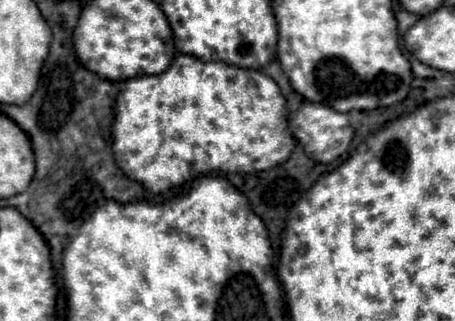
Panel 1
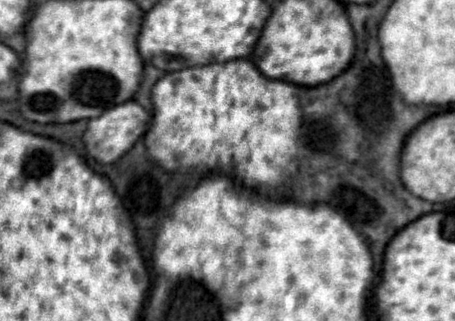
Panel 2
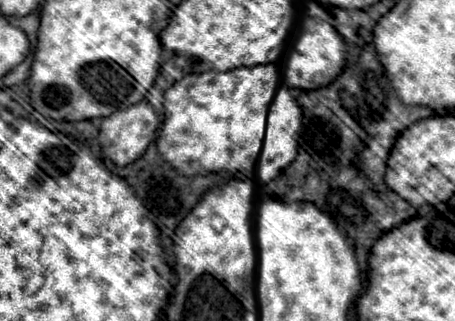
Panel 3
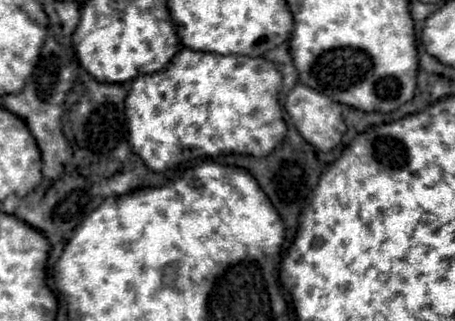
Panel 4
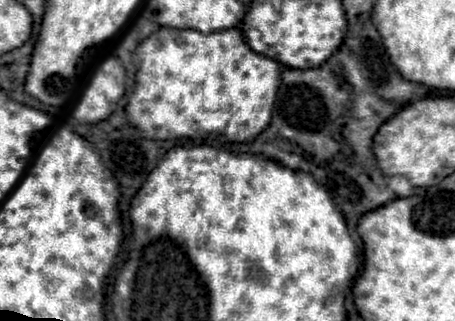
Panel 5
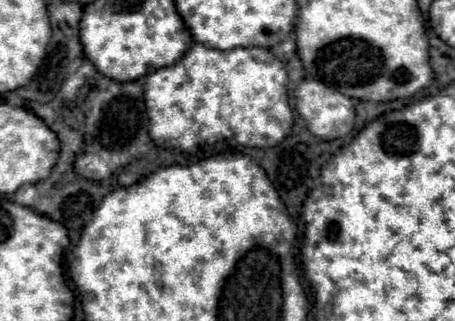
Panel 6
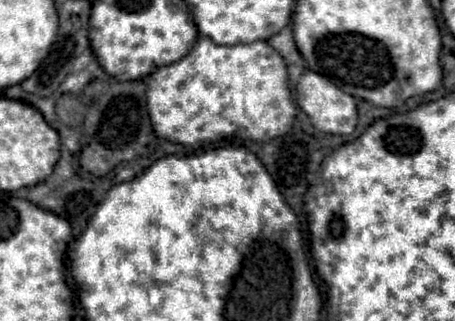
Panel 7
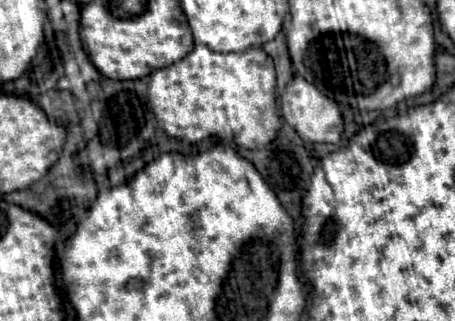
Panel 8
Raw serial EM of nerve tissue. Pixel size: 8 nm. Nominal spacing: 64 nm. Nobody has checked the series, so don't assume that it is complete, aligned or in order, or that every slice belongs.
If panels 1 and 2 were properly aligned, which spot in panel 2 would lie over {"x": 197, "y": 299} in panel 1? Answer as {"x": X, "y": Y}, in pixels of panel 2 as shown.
{"x": 239, "y": 306}

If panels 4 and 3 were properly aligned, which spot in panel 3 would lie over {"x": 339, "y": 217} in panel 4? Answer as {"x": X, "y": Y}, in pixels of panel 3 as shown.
{"x": 114, "y": 227}

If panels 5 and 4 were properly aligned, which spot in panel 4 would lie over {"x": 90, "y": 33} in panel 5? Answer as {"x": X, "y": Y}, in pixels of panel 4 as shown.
{"x": 367, "y": 36}

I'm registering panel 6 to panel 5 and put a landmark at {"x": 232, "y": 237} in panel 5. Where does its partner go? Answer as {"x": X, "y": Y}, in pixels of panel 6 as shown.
{"x": 194, "y": 251}

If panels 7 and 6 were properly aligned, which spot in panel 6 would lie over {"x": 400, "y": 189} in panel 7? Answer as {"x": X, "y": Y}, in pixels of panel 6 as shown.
{"x": 397, "y": 195}

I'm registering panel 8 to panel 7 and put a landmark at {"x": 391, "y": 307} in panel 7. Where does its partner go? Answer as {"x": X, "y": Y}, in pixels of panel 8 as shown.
{"x": 376, "y": 309}

